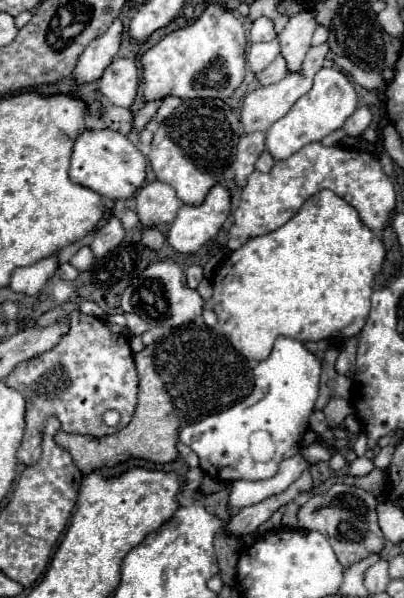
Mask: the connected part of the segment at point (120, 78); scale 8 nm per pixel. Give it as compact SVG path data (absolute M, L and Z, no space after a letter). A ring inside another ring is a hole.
M117 57L103 71L99 79L99 93L111 103L119 107L129 107L135 99L139 87L139 71L135 59Z

